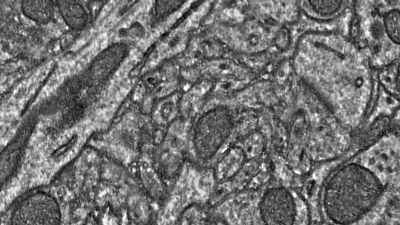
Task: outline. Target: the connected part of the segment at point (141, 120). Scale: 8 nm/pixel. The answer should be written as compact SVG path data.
M135 105L128 109L107 131L92 135L87 146L123 167L134 170L140 154L142 137L153 135L155 128L151 115L143 114L138 105Z

